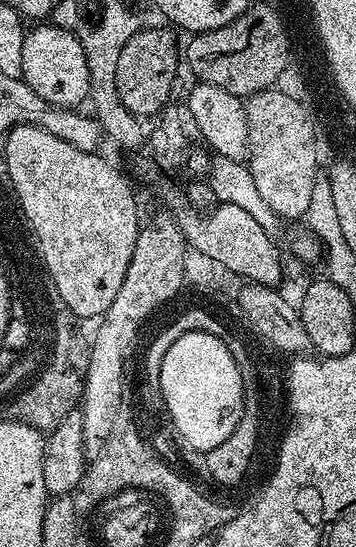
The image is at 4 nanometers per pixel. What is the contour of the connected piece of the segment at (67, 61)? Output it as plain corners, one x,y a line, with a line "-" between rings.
47,21
26,32
24,37
24,65
21,76
37,97
45,97
54,107
78,108
88,102
91,94
90,69
87,54
79,35

